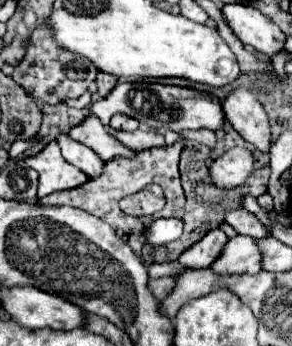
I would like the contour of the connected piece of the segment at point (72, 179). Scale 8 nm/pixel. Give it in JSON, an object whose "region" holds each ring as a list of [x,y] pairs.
{"region":[[[56,141],[48,143],[42,153],[28,157],[26,163],[32,169],[36,169],[40,175],[38,197],[46,197],[50,193],[64,191],[64,189],[74,189],[74,187],[84,185],[84,181],[88,181],[88,177],[80,169],[76,169],[68,161],[64,161]]]}

